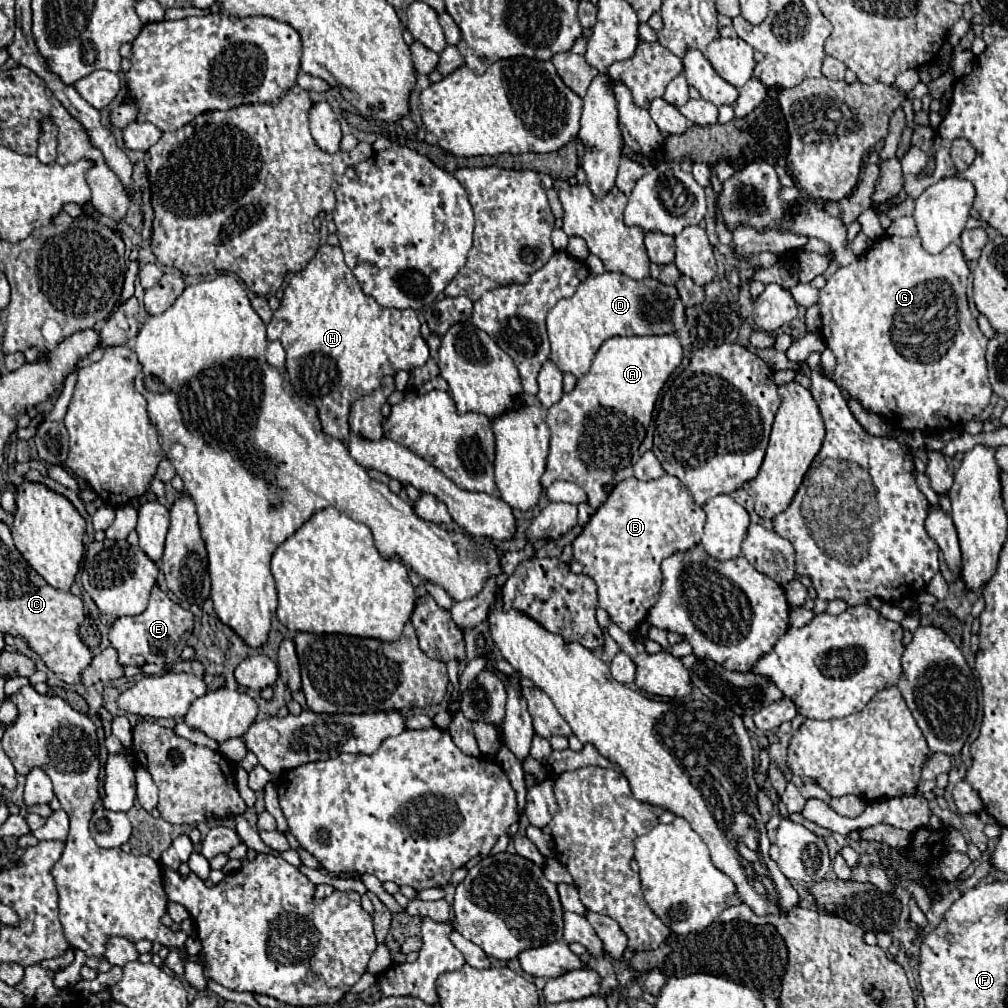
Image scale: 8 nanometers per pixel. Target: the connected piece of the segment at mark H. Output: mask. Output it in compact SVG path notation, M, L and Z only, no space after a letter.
M324 244L308 266L294 274L288 288L284 290L280 308L274 312L268 324L268 340L280 340L286 350L286 370L292 388L300 400L316 406L322 430L344 444L350 438L346 416L358 396L366 396L380 386L384 376L394 376L398 370L412 370L424 366L428 360L428 346L420 336L420 322L412 308L382 308L372 296L362 292L362 286L344 262L340 246Z

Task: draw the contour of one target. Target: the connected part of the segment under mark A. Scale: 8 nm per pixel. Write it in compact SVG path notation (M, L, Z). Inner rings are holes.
M674 334L664 336L614 336L608 338L596 352L592 366L586 376L582 376L574 390L564 394L558 404L552 404L546 414L546 424L552 432L550 454L546 462L546 472L542 476L542 486L548 488L554 480L574 482L588 494L588 504L596 510L606 500L604 484L614 480L614 474L630 466L632 454L638 450L646 428L652 420L656 398L670 378L670 374L682 362L682 346Z

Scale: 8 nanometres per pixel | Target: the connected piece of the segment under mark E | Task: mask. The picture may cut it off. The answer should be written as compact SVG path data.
M158 584L152 588L150 604L142 614L136 616L122 616L114 620L110 628L110 644L118 650L118 660L122 666L144 666L144 664L160 664L170 666L176 660L180 660L180 652L190 638L194 628L194 614L176 602L168 598L166 592L158 588Z

